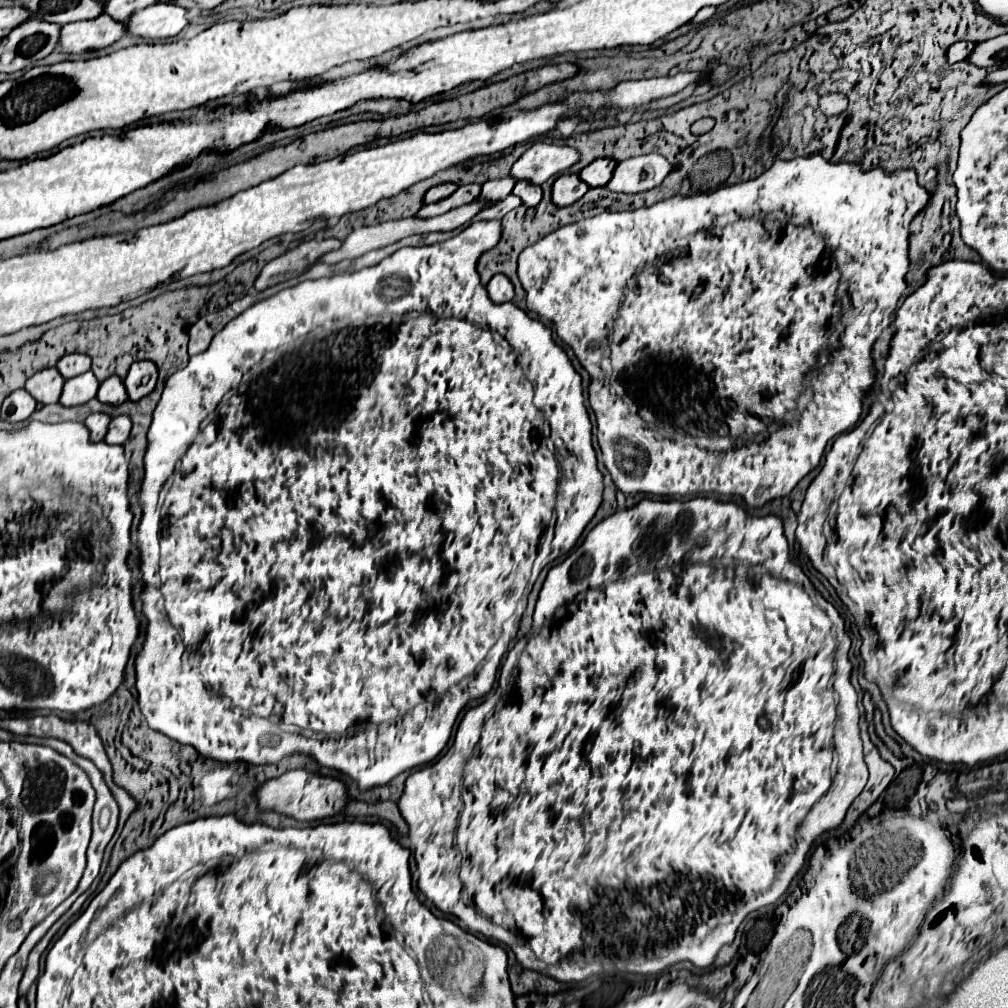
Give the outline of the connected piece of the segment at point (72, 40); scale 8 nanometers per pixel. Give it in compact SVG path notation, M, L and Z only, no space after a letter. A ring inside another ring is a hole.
M103 14L93 20L83 20L63 26L61 48L65 52L81 54L89 50L107 48L123 36L125 36L125 24L111 18L109 14Z

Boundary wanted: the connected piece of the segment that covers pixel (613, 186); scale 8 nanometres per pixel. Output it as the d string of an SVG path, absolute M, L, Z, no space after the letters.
M645 154L623 160L615 168L615 176L605 186L611 192L637 194L657 188L671 172L671 164L659 154Z

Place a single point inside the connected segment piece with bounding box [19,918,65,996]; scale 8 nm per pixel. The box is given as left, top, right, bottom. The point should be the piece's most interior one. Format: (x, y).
(32, 972)

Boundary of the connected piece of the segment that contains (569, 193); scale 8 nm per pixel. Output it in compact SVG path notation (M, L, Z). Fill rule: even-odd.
M561 174L553 184L553 202L557 206L569 206L577 202L589 186L577 174Z

